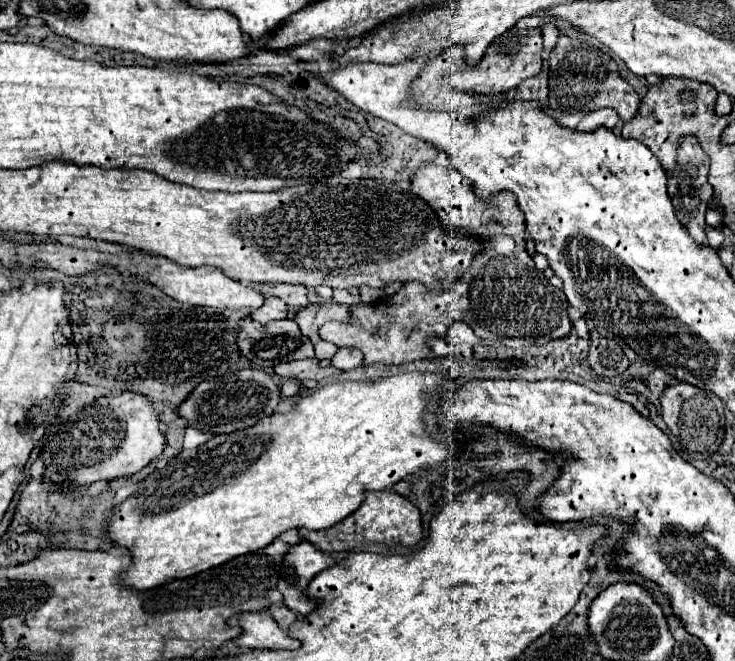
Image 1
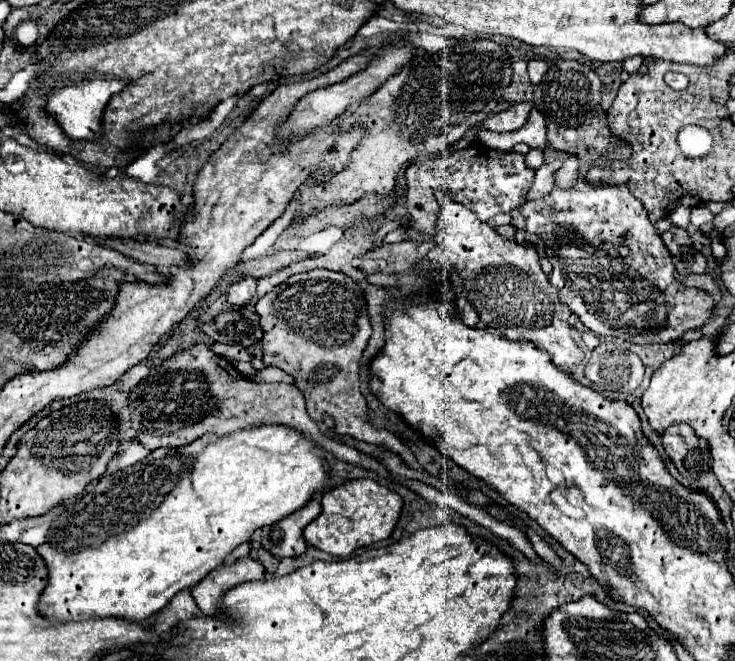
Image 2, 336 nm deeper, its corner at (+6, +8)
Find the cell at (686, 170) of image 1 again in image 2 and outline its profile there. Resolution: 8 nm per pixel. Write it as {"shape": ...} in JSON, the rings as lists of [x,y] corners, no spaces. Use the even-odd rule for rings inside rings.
{"shape":[[[674,226],[672,230],[660,234],[662,242],[670,250],[672,258],[676,260],[676,266],[680,270],[688,270],[692,274],[704,274],[706,272],[706,258],[692,248],[692,240],[688,240],[686,230]]]}

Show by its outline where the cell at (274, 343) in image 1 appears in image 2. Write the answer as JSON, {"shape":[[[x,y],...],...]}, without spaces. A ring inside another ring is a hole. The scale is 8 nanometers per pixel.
{"shape":[[[224,294],[198,316],[198,328],[222,344],[242,344],[248,348],[262,340],[258,314],[244,306],[234,308]]]}

